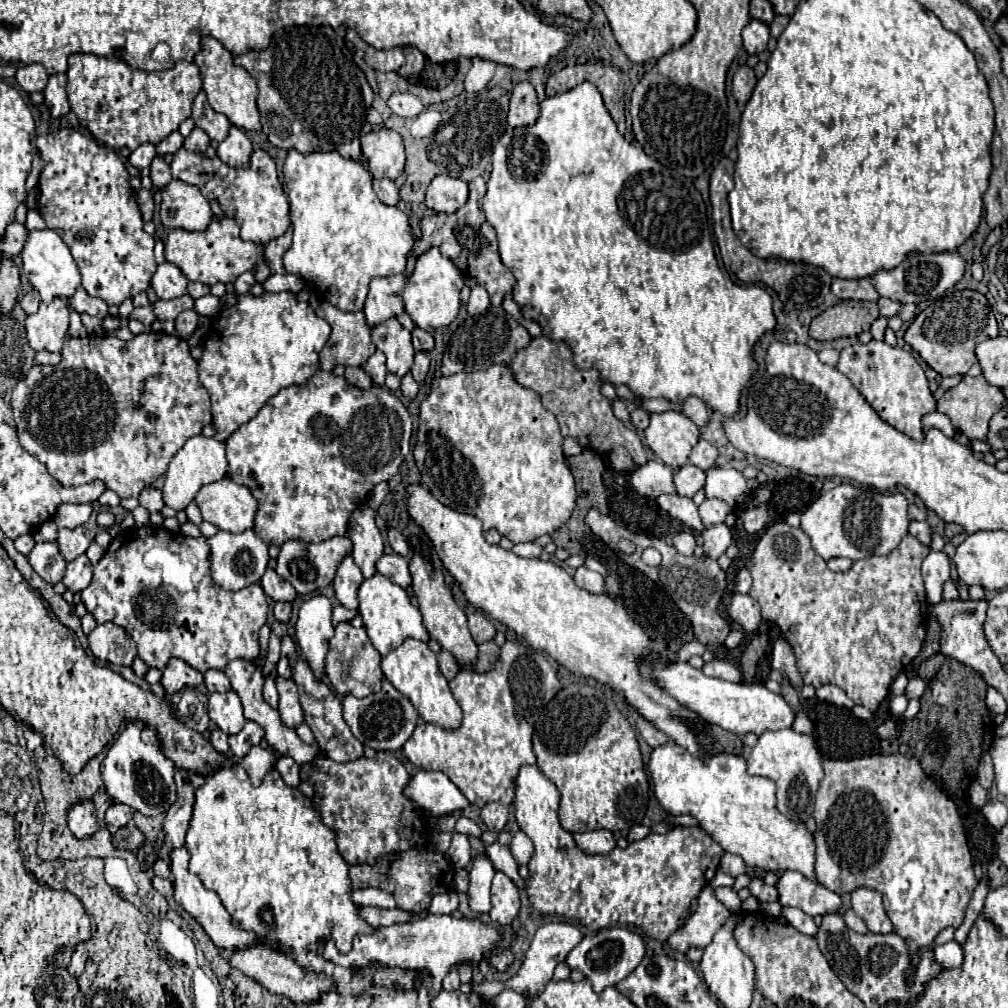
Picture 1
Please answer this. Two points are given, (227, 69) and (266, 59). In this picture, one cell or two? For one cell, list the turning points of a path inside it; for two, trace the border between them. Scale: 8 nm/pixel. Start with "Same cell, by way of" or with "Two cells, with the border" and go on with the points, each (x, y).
Two cells, with the border (234, 56), (235, 64), (245, 68), (255, 79), (258, 90), (256, 103), (260, 112), (261, 130)

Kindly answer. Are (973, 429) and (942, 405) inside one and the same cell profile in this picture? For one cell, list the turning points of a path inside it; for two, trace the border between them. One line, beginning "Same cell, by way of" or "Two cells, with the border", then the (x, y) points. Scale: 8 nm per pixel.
Same cell, by way of (963, 412)

